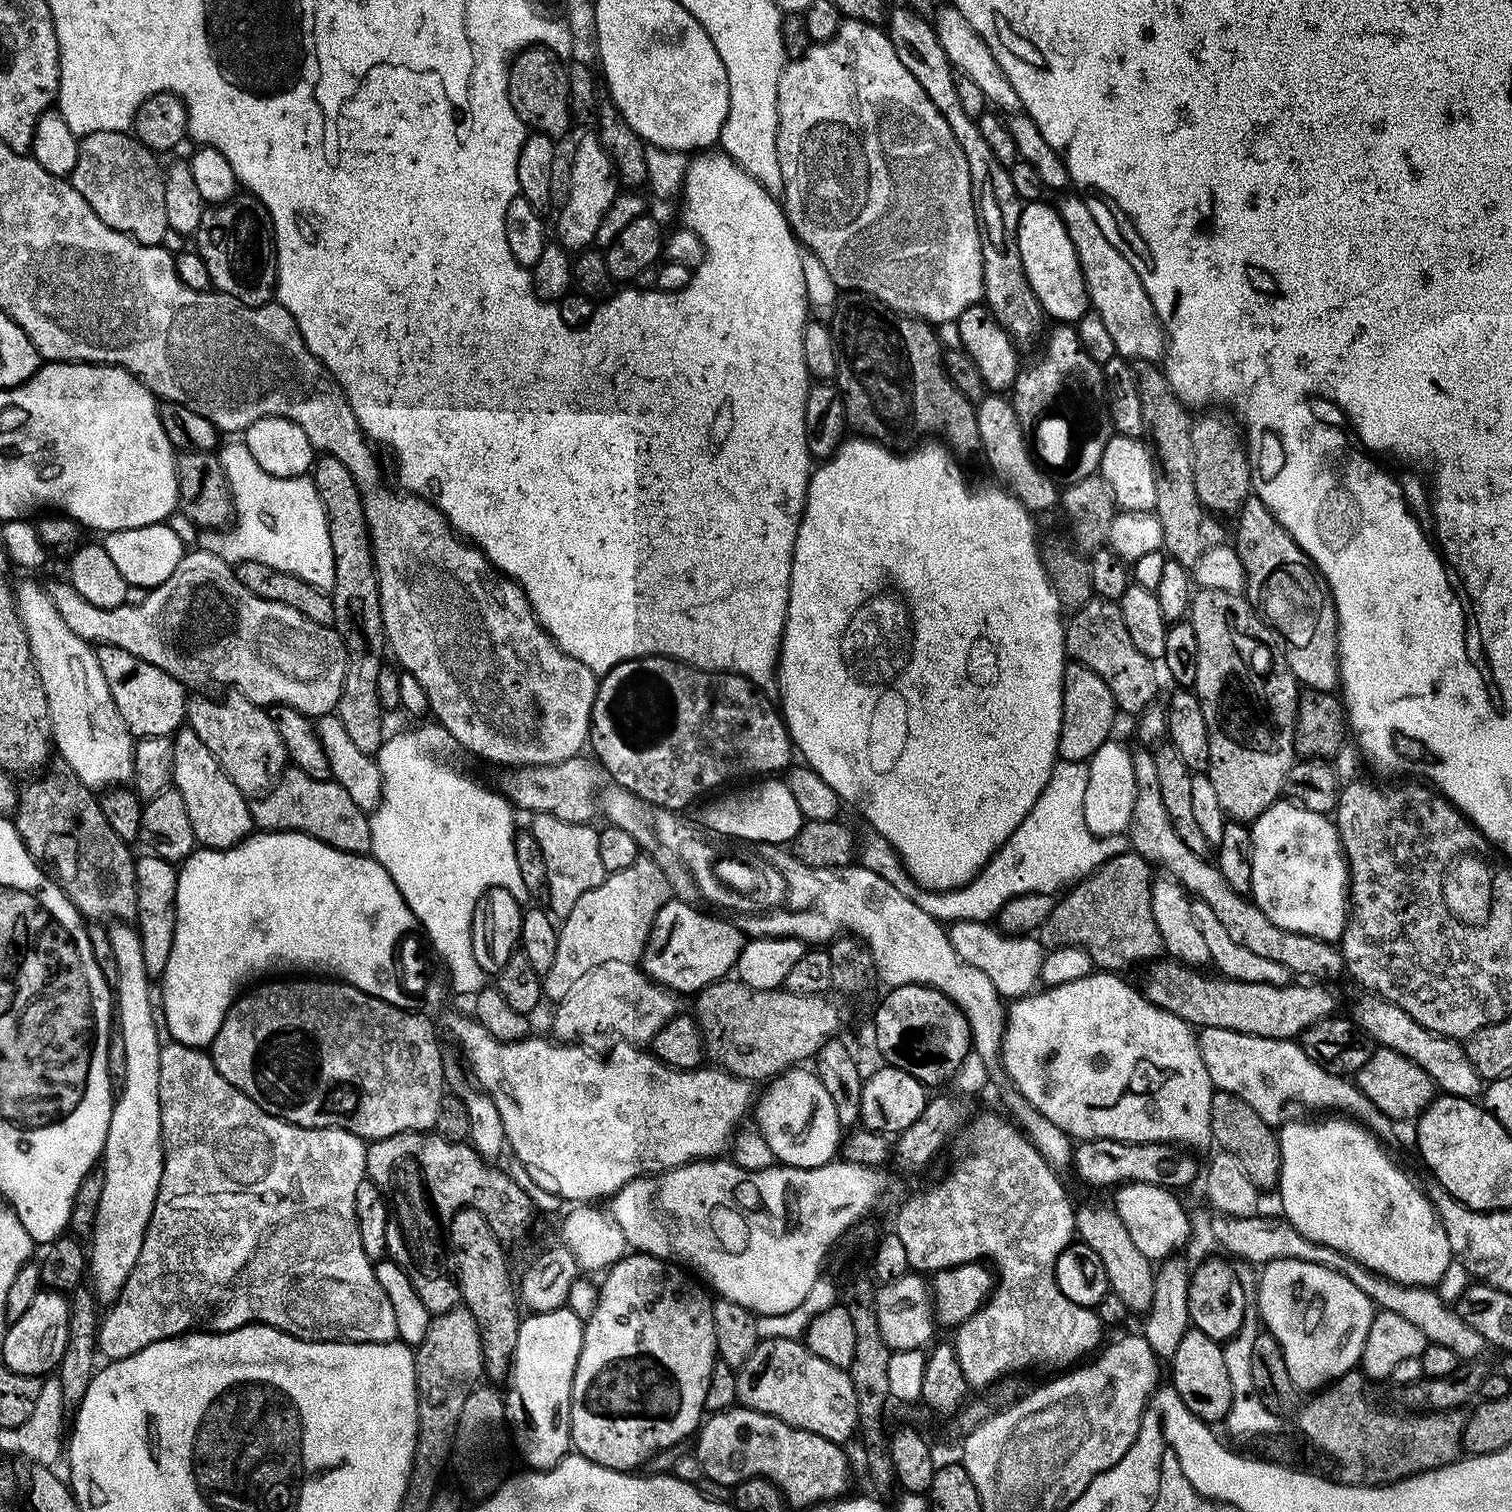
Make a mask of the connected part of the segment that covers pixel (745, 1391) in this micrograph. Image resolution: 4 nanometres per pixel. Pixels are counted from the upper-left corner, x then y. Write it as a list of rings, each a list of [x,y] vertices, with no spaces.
[[[761,1339],[736,1375],[736,1399],[743,1407],[765,1412],[795,1428],[810,1430],[827,1440],[845,1442],[862,1424],[860,1399],[851,1371],[822,1362],[799,1339]]]

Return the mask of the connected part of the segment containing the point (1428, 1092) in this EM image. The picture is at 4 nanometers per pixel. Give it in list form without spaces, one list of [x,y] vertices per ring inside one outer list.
[[[1377,1047],[1370,1054],[1370,1062],[1366,1062],[1366,1066],[1362,1066],[1362,1070],[1354,1074],[1354,1083],[1377,1110],[1393,1122],[1415,1121],[1432,1105],[1438,1095],[1436,1084],[1430,1074],[1422,1070],[1422,1066],[1410,1062],[1410,1058],[1389,1048]]]

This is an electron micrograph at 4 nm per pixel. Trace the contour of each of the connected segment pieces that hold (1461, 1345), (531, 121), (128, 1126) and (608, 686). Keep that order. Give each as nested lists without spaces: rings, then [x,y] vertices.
[[[1263,1214],[1228,1219],[1216,1218],[1212,1228],[1216,1231],[1217,1242],[1225,1248],[1225,1250],[1223,1249],[1225,1253],[1233,1252],[1233,1254],[1228,1254],[1249,1260],[1254,1265],[1263,1266],[1269,1260],[1294,1258],[1326,1266],[1338,1274],[1350,1278],[1350,1282],[1354,1282],[1354,1286],[1358,1286],[1358,1290],[1362,1290],[1362,1294],[1366,1294],[1372,1299],[1372,1303],[1377,1309],[1393,1312],[1406,1318],[1406,1322],[1418,1326],[1418,1330],[1422,1330],[1422,1334],[1426,1334],[1429,1344],[1446,1346],[1446,1350],[1454,1350],[1454,1354],[1461,1361],[1475,1360],[1481,1355],[1480,1351],[1485,1351],[1486,1345],[1482,1334],[1478,1334],[1478,1330],[1474,1330],[1474,1326],[1467,1324],[1456,1312],[1455,1307],[1445,1303],[1435,1287],[1396,1284],[1393,1280],[1387,1280],[1386,1277],[1372,1272],[1354,1258],[1350,1258],[1338,1250],[1325,1244],[1315,1244],[1313,1240],[1303,1236],[1293,1224],[1283,1218],[1275,1220],[1274,1217],[1263,1216]]]
[[[533,46],[523,48],[522,51],[516,53],[508,66],[508,97],[510,98],[510,106],[514,106],[514,114],[518,114],[520,121],[531,131],[545,132],[547,136],[561,138],[560,136],[567,134],[568,127],[573,127],[574,121],[572,119],[572,107],[568,101],[570,94],[568,69],[565,61],[560,61],[552,52],[555,51],[544,46]]]
[[[112,922],[107,925],[108,937],[110,938],[110,947],[114,949],[114,959],[118,966],[118,982],[114,985],[114,1012],[118,1017],[118,1033],[122,1036],[123,1045],[125,1047],[126,1068],[124,1078],[118,1088],[118,1095],[115,1097],[112,1106],[112,1117],[110,1118],[110,1126],[106,1134],[106,1142],[104,1143],[104,1155],[102,1157],[102,1168],[104,1164],[104,1185],[100,1188],[100,1201],[96,1204],[96,1221],[92,1224],[92,1248],[90,1244],[90,1255],[87,1257],[86,1264],[90,1269],[90,1280],[92,1283],[90,1288],[95,1293],[97,1301],[101,1305],[111,1305],[112,1301],[119,1296],[121,1290],[124,1289],[126,1278],[130,1274],[130,1270],[134,1270],[134,1262],[138,1262],[138,1254],[142,1254],[142,1242],[146,1238],[146,1230],[148,1223],[152,1217],[154,1210],[154,1202],[158,1198],[158,1190],[162,1182],[162,1170],[164,1169],[164,1146],[160,1134],[160,1091],[158,1090],[158,1074],[160,1073],[160,1049],[162,1047],[162,1039],[160,1040],[160,1032],[156,1029],[156,1020],[158,1024],[158,1016],[152,1013],[152,992],[148,989],[150,977],[146,970],[146,962],[142,954],[142,942],[139,933],[135,927],[126,922]]]
[[[636,656],[632,660],[623,660],[618,666],[614,666],[599,677],[596,686],[596,697],[592,707],[592,725],[588,727],[588,740],[591,755],[595,757],[601,768],[609,777],[614,779],[615,787],[629,788],[640,800],[645,800],[658,808],[677,810],[684,808],[691,800],[699,798],[703,792],[732,780],[735,776],[756,776],[752,778],[764,778],[769,774],[780,774],[793,763],[794,745],[788,734],[788,727],[784,725],[784,717],[778,711],[777,705],[767,700],[765,693],[756,685],[750,683],[745,676],[739,676],[736,672],[714,672],[702,668],[694,668],[691,664],[681,664],[673,660],[671,656]]]

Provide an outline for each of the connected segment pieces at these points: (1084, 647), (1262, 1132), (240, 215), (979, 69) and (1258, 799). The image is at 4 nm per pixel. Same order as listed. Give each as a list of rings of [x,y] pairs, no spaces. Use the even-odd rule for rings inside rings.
[[[1093,598],[1071,613],[1064,630],[1064,647],[1075,663],[1094,670],[1094,674],[1110,686],[1110,694],[1121,713],[1139,714],[1155,701],[1152,699],[1156,696],[1157,665],[1134,646],[1117,601]]]
[[[1213,1091],[1210,1102],[1210,1126],[1212,1139],[1217,1149],[1234,1154],[1246,1170],[1246,1178],[1254,1182],[1258,1190],[1275,1189],[1280,1183],[1280,1142],[1273,1125],[1265,1122],[1242,1098],[1229,1092]]]
[[[240,194],[224,204],[205,207],[194,234],[195,251],[205,260],[211,287],[238,302],[257,308],[273,303],[276,295],[276,246],[272,219],[261,200]]]
[[[951,6],[941,7],[934,17],[934,27],[938,34],[938,42],[942,42],[942,50],[946,50],[946,58],[950,58],[953,69],[959,75],[971,78],[993,109],[1004,114],[1016,114],[1021,111],[1020,99],[1018,94],[1014,94],[1014,86],[1010,86],[1010,78],[1006,78],[1002,66],[998,66],[998,58],[994,58],[990,46],[982,42],[978,30],[974,30],[974,26],[966,22],[962,10]]]
[[[1200,588],[1193,595],[1190,605],[1190,623],[1194,630],[1194,638],[1198,638],[1198,678],[1194,685],[1194,691],[1202,706],[1202,714],[1206,718],[1206,730],[1210,734],[1210,758],[1208,759],[1206,775],[1210,778],[1214,791],[1218,793],[1218,806],[1222,806],[1225,817],[1241,822],[1251,822],[1259,818],[1271,804],[1275,804],[1277,800],[1281,799],[1286,774],[1290,774],[1293,764],[1297,763],[1298,757],[1294,750],[1294,726],[1296,725],[1296,711],[1302,688],[1301,685],[1297,684],[1292,671],[1286,666],[1284,653],[1278,647],[1278,640],[1272,629],[1264,623],[1256,609],[1248,603],[1243,595],[1226,590]]]

